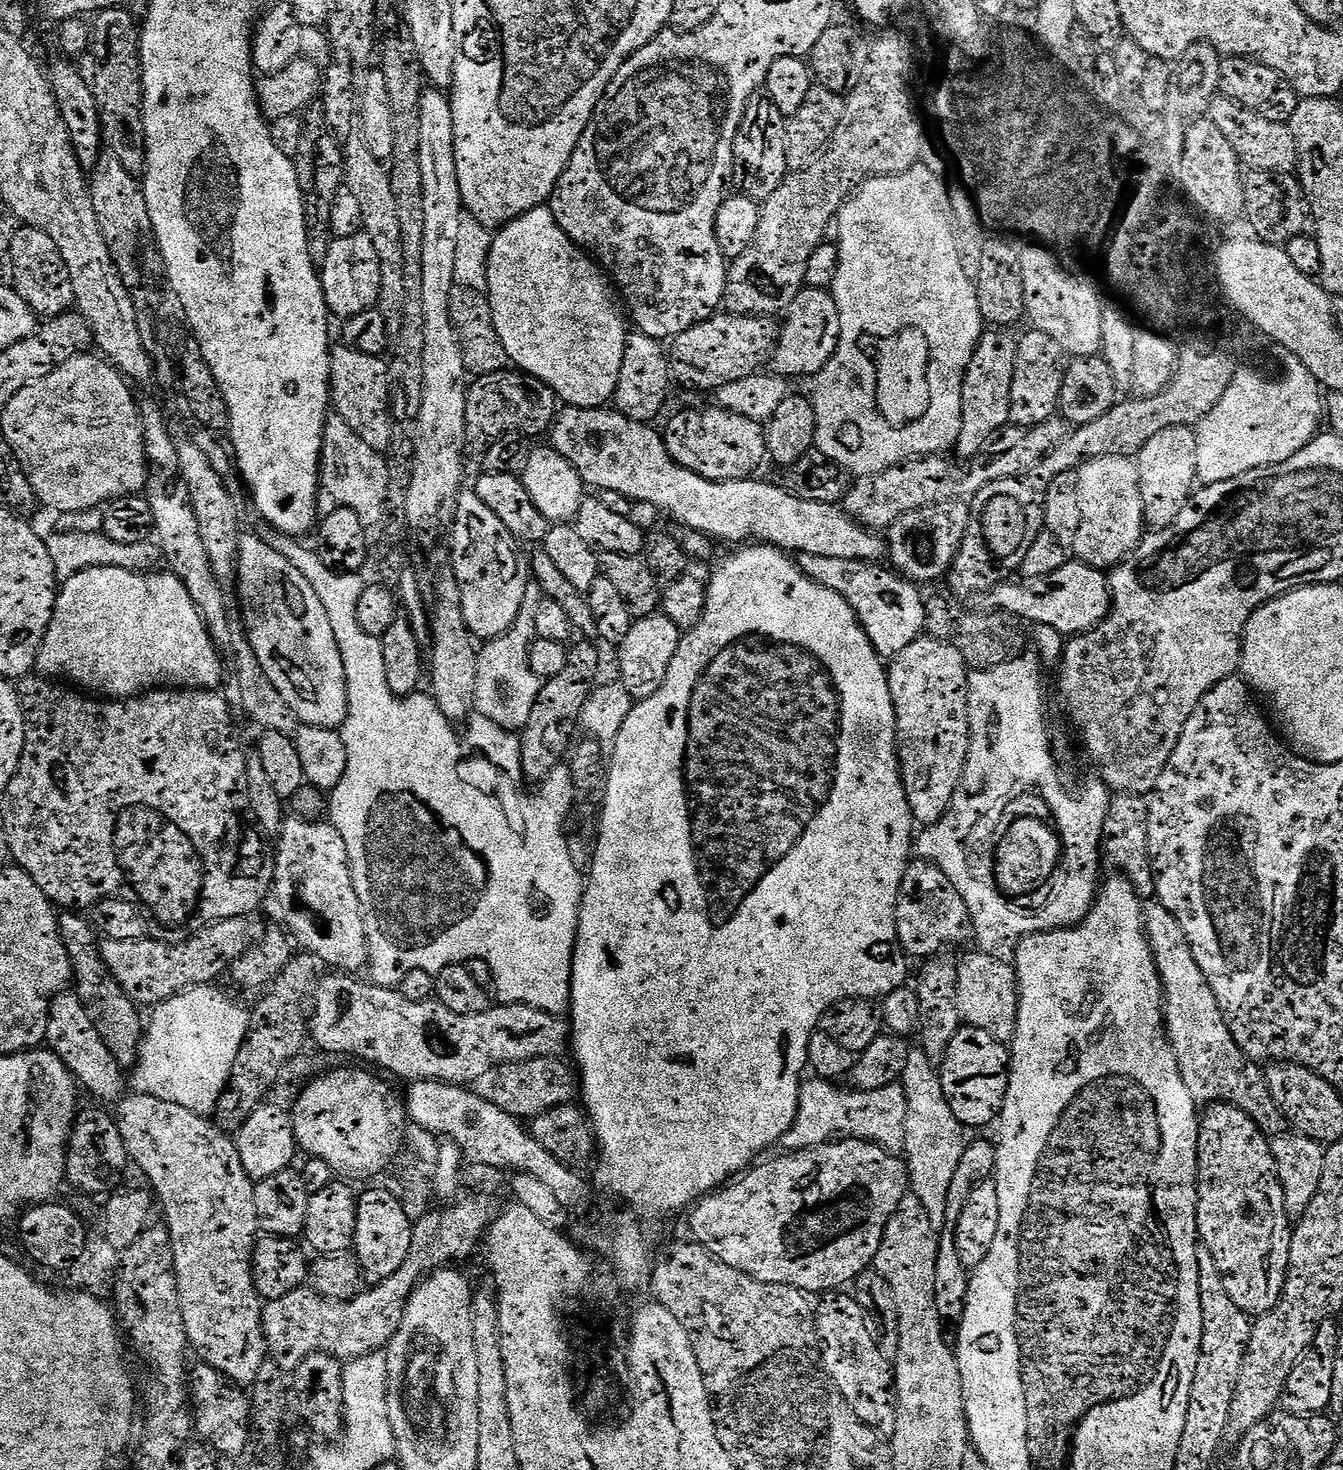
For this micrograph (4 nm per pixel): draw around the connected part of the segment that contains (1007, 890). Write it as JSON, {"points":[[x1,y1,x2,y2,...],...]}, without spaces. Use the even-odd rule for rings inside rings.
{"points":[[1024,816,1014,821,1004,836,1001,835,997,841,995,876,1000,891,1012,900,1023,899,1022,896,1028,896,1038,889,1041,891,1052,877,1056,869,1056,863,1061,861,1063,853,1062,839,1053,825,1049,824,1047,826,1040,819,1032,816]]}

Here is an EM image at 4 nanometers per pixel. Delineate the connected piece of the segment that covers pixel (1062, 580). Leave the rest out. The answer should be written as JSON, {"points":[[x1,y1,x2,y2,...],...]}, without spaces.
{"points":[[1070,560,1048,575,1023,579,1018,586,1016,613,1033,625,1058,630,1066,638,1074,638,1105,620,1112,605,1107,575,1099,568]]}

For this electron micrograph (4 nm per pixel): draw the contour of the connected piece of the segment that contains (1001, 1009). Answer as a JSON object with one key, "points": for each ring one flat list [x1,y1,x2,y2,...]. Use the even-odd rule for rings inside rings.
{"points":[[973,952,957,963,957,1009,969,1027,986,1030,996,1040,1011,1041,1016,1034,1020,1009,1015,967,1009,961,988,956,985,952]]}

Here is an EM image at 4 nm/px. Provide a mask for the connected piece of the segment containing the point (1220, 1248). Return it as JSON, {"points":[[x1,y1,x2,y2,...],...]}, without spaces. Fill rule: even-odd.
{"points":[[1214,1103,1207,1105,1201,1115,1199,1128,1199,1160,1196,1163,1196,1189,1198,1190,1198,1206,1196,1207,1196,1227,1197,1235,1200,1237,1203,1247,1207,1249,1211,1257,1214,1258,1215,1265,1224,1278,1224,1285,1227,1293,1233,1299,1234,1304,1242,1309,1249,1317,1257,1318,1268,1313,1275,1308,1283,1292,1283,1285,1287,1276,1289,1266,1289,1256,1292,1238,1292,1218,1285,1206,1285,1194,1283,1186,1277,1173,1277,1164,1271,1150,1271,1141,1267,1133,1263,1132,1254,1122,1253,1118,1240,1107,1232,1103]]}

